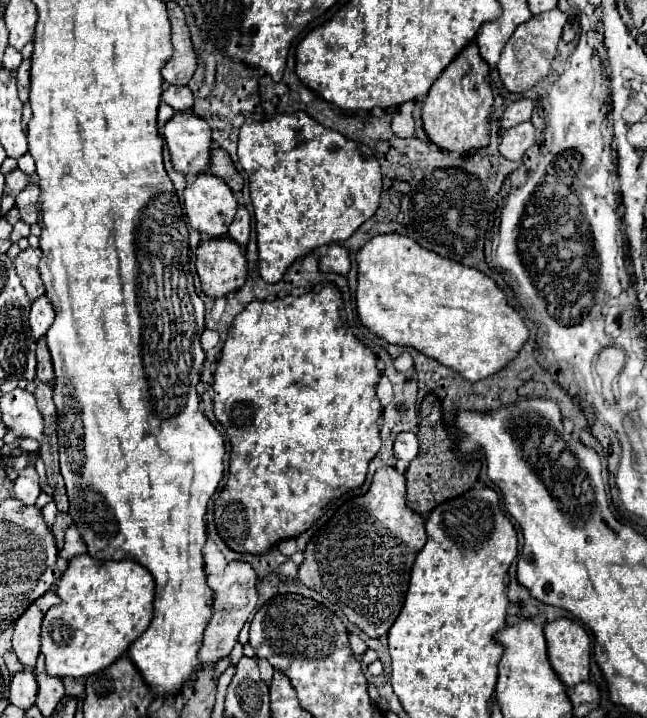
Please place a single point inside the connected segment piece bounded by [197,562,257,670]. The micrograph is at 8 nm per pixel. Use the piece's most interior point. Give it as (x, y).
(234, 594)

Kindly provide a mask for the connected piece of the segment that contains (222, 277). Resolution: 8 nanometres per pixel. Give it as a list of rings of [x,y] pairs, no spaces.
[[[207,238],[197,248],[197,274],[209,298],[223,298],[247,280],[243,248],[231,238]]]

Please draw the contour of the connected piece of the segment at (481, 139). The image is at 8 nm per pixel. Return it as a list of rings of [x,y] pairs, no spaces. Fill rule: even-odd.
[[[471,42],[435,80],[429,96],[423,102],[423,128],[429,140],[445,152],[459,152],[463,156],[489,146],[489,114],[493,94],[489,86],[489,66],[479,56],[479,48]]]

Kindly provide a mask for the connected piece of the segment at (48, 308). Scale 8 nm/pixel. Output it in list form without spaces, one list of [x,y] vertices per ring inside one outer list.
[[[45,296],[37,298],[37,300],[31,304],[29,324],[31,324],[31,334],[33,334],[35,342],[47,334],[49,326],[53,324],[53,318],[55,318],[53,306],[47,302],[47,298],[45,298]]]

